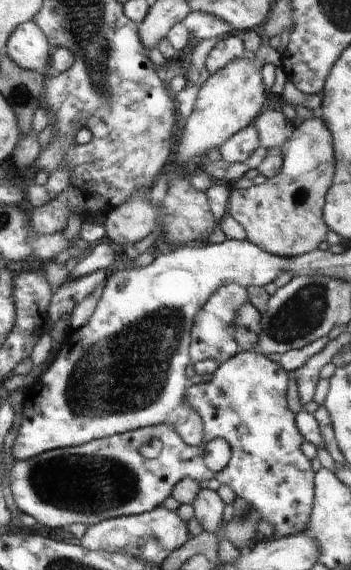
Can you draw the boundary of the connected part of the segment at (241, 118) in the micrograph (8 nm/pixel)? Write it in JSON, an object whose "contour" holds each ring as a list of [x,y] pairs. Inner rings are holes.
{"contour":[[[261,45],[257,52],[247,50],[243,57],[233,60],[206,79],[198,91],[195,109],[186,119],[183,128],[182,140],[177,151],[181,171],[189,171],[189,162],[192,162],[194,157],[203,157],[210,149],[220,149],[227,140],[245,129],[251,121],[255,121],[265,103],[261,67],[271,61],[278,64],[279,53],[269,45]]]}

